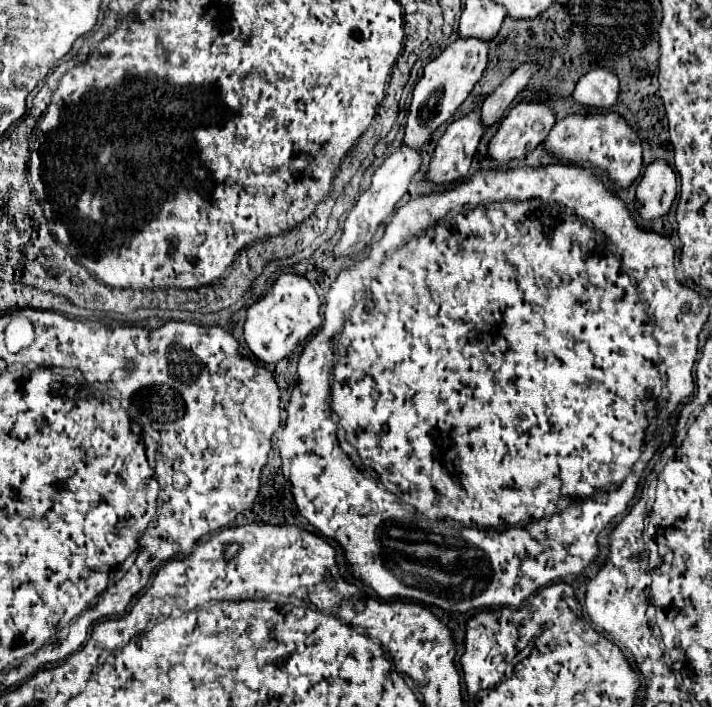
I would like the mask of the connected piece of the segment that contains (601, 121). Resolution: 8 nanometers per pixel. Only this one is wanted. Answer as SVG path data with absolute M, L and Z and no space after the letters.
M618 112L570 114L564 120L558 120L546 138L546 150L560 160L602 166L618 186L632 184L642 168L642 140Z

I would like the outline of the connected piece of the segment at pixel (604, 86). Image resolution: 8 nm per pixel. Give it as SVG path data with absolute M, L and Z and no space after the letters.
M592 68L578 80L572 96L576 98L576 102L584 106L606 110L616 104L618 92L620 92L620 82L610 68Z

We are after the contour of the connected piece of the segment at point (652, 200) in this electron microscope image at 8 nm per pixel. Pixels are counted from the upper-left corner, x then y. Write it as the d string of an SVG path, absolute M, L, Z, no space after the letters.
M652 160L636 188L636 210L644 220L668 214L676 198L676 174L666 160Z

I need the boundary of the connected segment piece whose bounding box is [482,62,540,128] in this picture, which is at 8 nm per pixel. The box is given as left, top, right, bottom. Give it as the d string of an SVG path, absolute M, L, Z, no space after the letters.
M526 62L518 66L492 94L486 96L482 102L482 124L484 128L490 128L494 122L498 122L504 114L504 110L512 104L512 100L524 90L528 80L532 78L534 72L538 72L538 64Z

